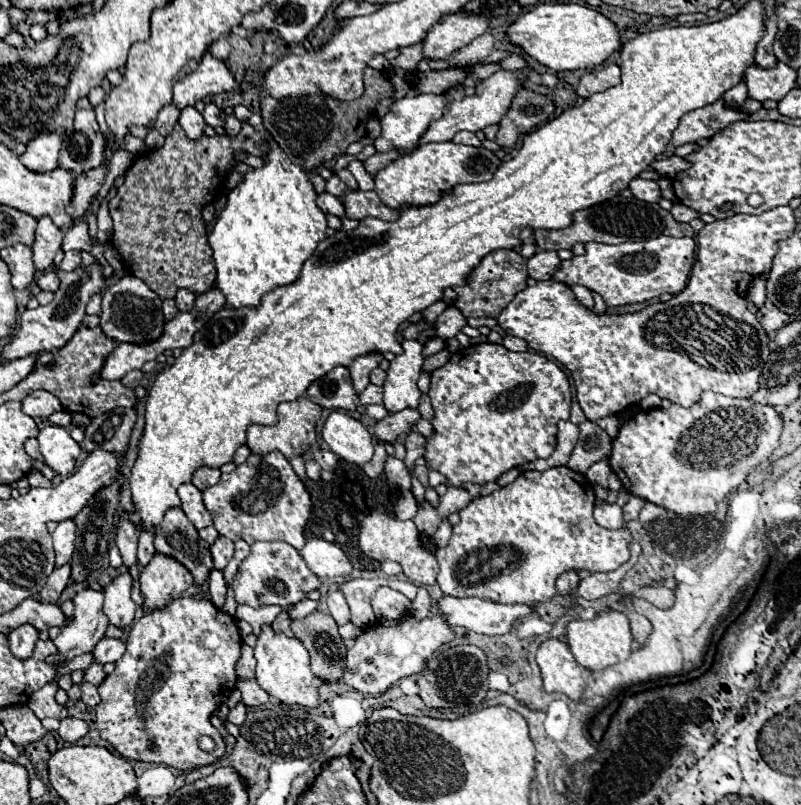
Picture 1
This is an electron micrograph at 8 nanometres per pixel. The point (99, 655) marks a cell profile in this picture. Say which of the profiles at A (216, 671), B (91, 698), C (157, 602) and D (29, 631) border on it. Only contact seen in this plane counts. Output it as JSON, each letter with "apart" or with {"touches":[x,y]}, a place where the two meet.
{"A":{"touches":[124,650]},"B":"apart","C":"apart","D":"apart"}

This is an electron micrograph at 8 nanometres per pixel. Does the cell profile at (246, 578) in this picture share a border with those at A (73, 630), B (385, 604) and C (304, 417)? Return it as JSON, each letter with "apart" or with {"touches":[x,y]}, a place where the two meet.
{"A":"apart","B":"apart","C":"apart"}

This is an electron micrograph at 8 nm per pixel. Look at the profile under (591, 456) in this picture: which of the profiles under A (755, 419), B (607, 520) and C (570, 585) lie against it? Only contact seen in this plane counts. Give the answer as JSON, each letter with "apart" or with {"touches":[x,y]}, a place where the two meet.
{"A":{"touches":[611,448]},"B":"apart","C":"apart"}

